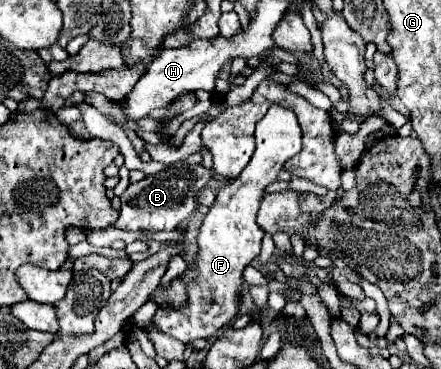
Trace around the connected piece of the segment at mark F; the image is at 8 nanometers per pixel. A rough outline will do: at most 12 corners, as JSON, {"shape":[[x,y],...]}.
{"shape":[[272,104],[239,178],[217,190],[181,274],[187,308],[153,318],[189,344],[237,314],[259,256],[265,188],[302,149],[291,108]]}

